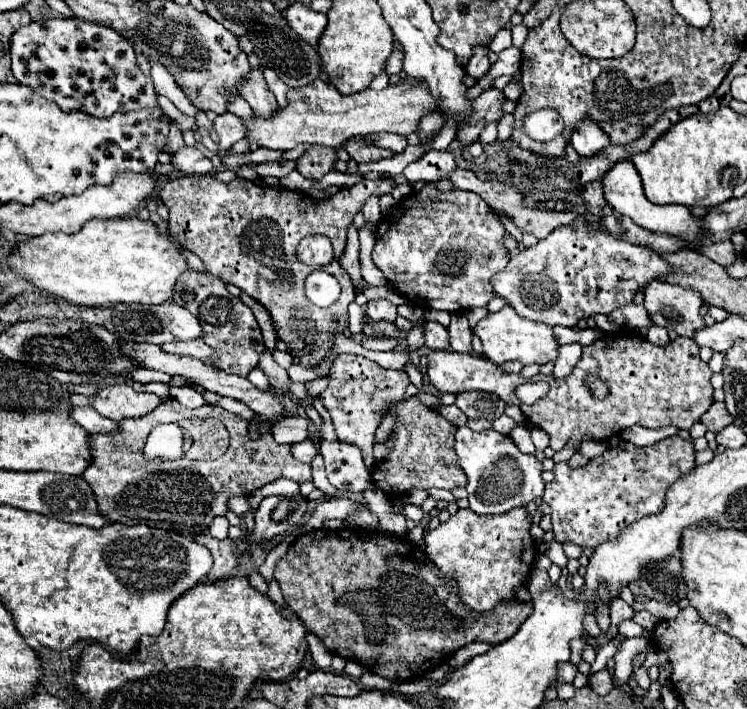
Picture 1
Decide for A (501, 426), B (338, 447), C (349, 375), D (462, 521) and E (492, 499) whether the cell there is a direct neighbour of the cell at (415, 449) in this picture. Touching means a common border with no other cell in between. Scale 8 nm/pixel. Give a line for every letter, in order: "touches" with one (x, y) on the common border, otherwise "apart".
A: apart
B: touches (371, 478)
C: touches (392, 401)
D: apart
E: touches (458, 459)

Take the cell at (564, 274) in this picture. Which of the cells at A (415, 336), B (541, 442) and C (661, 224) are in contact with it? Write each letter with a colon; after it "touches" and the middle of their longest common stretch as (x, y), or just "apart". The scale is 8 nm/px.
A: apart
B: apart
C: touches (605, 199)

